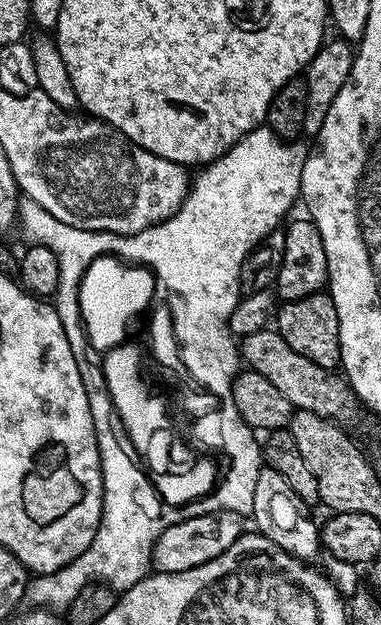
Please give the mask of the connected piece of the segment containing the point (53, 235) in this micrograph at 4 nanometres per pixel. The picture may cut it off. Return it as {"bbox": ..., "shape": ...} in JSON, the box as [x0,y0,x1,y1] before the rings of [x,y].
{"bbox":[18,125,309,375],"shape":[[[261,125],[252,130],[249,135],[241,137],[239,143],[203,168],[200,176],[193,178],[190,183],[188,196],[184,198],[179,209],[169,219],[161,223],[142,229],[133,235],[115,235],[109,231],[87,231],[78,229],[74,225],[66,225],[66,221],[58,221],[42,205],[33,199],[25,198],[18,207],[18,227],[24,230],[29,244],[46,245],[58,257],[60,266],[60,287],[54,296],[54,306],[62,325],[66,329],[66,337],[70,341],[70,349],[74,353],[74,361],[82,359],[82,339],[76,323],[76,285],[82,273],[82,267],[88,265],[90,257],[104,251],[116,251],[120,255],[140,259],[130,269],[156,269],[156,284],[154,297],[159,303],[170,303],[170,323],[196,323],[196,329],[170,329],[170,337],[178,337],[180,341],[188,343],[188,365],[190,371],[186,374],[200,375],[200,371],[210,371],[214,365],[220,369],[220,363],[234,363],[234,352],[238,350],[235,338],[230,337],[228,319],[242,298],[240,286],[240,270],[242,261],[246,261],[249,251],[253,247],[265,242],[273,231],[281,226],[280,218],[291,209],[301,198],[300,178],[304,163],[308,159],[309,148],[303,147],[300,141],[285,141],[272,132],[271,127]]]}

